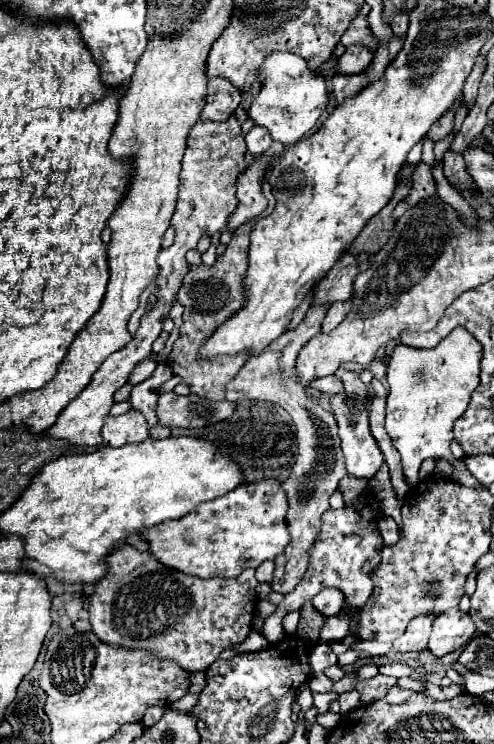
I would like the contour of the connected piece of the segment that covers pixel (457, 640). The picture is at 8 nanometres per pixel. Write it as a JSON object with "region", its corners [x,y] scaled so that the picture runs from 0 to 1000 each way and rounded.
{"region":[[[927,816],[899,821],[887,827],[874,837],[874,856],[866,862],[866,875],[883,883],[899,883],[919,875],[935,875],[955,853],[960,853],[960,837],[947,829],[947,824],[935,824]]]}

